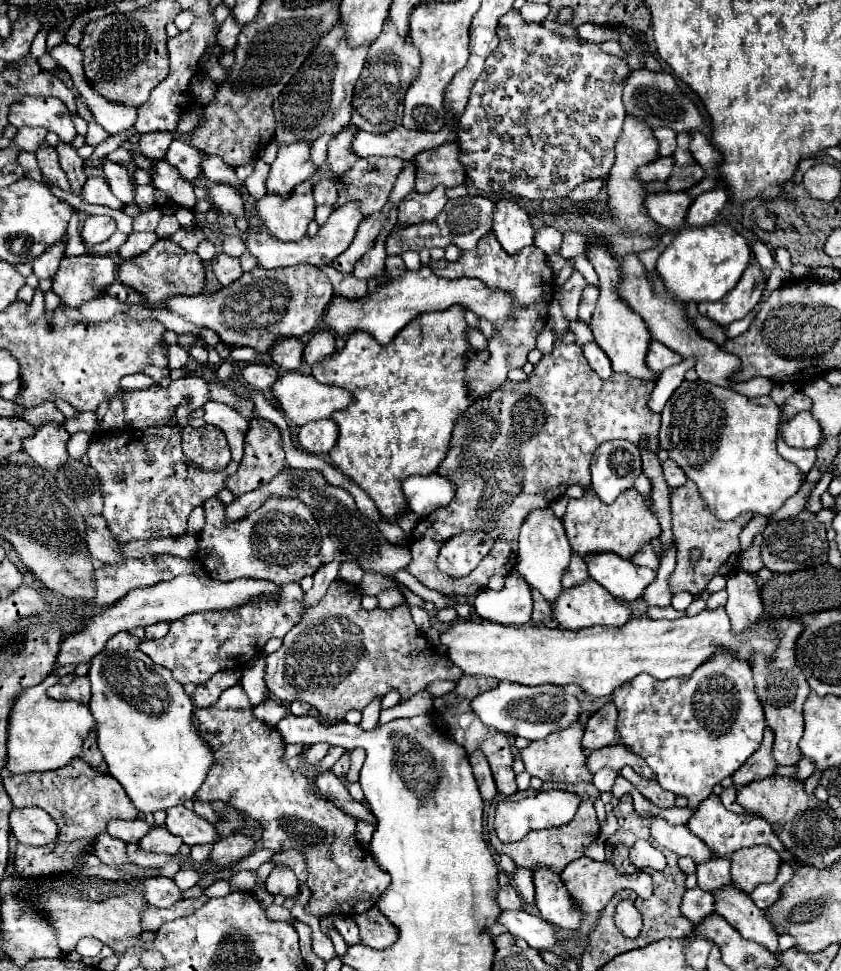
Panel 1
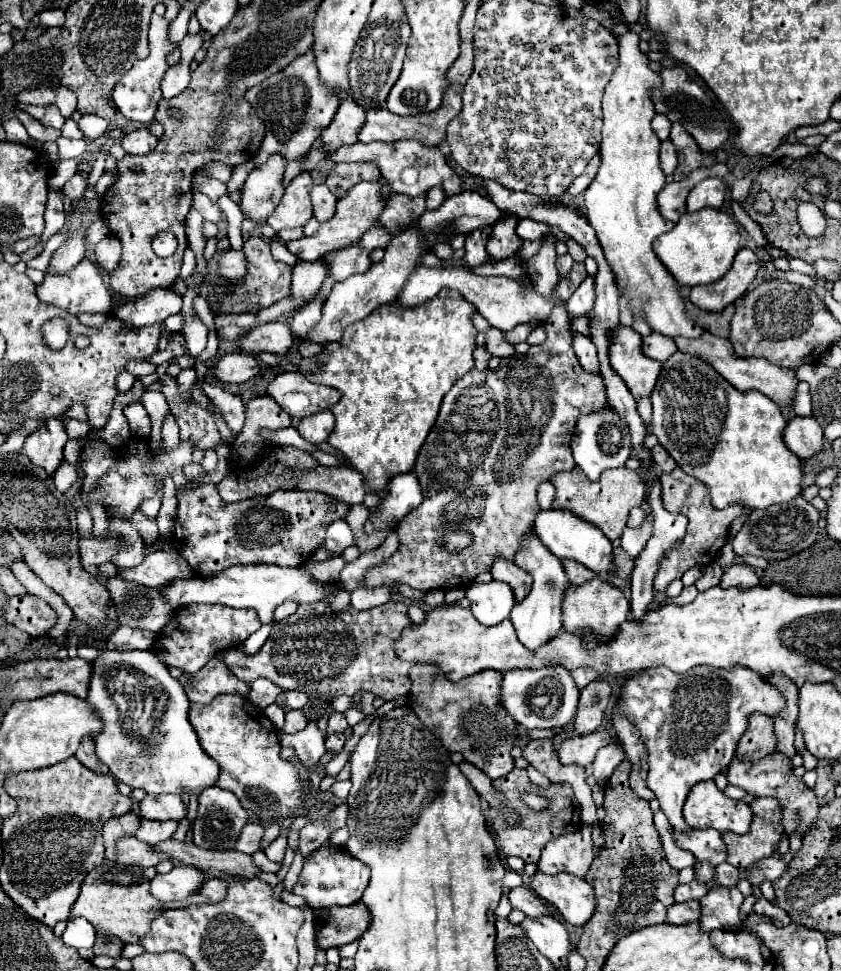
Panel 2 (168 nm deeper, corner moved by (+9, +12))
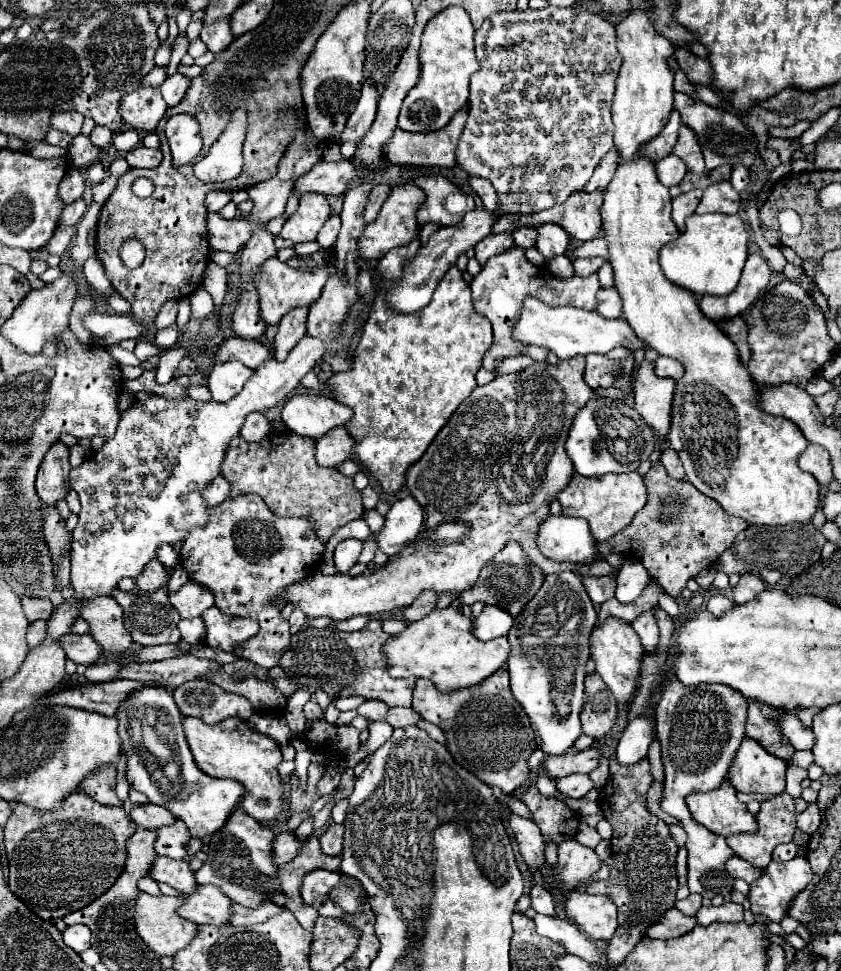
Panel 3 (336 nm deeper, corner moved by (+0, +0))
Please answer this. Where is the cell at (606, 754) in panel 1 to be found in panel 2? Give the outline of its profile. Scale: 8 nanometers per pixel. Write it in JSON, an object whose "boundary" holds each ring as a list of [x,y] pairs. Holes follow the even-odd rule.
{"boundary":[[[606,730],[592,732],[588,736],[570,736],[558,746],[558,758],[560,764],[578,764],[578,766],[588,766],[594,762],[596,752],[602,746],[608,746],[612,742],[610,734]]]}

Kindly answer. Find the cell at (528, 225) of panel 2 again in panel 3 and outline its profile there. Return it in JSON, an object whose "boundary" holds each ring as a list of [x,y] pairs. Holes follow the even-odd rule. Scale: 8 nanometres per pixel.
{"boundary":[[[519,228],[517,232],[513,232],[513,238],[519,248],[531,248],[537,242],[537,232],[535,228]]]}

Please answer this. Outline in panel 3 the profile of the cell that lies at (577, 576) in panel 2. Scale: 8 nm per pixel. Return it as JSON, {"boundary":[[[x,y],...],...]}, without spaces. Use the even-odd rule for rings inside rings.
{"boundary":[[[583,576],[581,580],[583,580],[583,586],[585,586],[589,598],[597,606],[615,596],[615,580],[611,576],[605,576],[605,578],[603,576],[601,578],[597,578],[597,576]]]}

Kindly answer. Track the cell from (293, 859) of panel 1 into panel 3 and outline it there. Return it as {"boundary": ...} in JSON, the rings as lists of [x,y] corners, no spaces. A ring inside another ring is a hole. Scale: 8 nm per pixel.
{"boundary":[[[331,824],[325,834],[319,838],[321,842],[321,850],[327,854],[327,856],[337,856],[341,854],[341,846],[343,846],[343,824]]]}

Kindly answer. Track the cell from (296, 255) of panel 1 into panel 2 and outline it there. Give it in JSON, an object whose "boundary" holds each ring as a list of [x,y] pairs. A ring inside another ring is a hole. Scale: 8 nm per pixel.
{"boundary":[[[380,180],[376,182],[360,182],[356,184],[348,196],[340,198],[338,200],[338,206],[336,206],[336,214],[332,220],[324,222],[318,230],[316,236],[312,238],[300,238],[300,240],[294,240],[294,242],[288,242],[288,250],[298,256],[300,260],[306,260],[306,262],[314,262],[318,258],[322,258],[324,254],[328,252],[334,252],[334,250],[340,250],[340,248],[348,248],[348,244],[354,244],[356,240],[360,240],[360,236],[364,236],[364,232],[378,222],[380,218],[380,212],[386,208],[386,200],[380,200]]]}

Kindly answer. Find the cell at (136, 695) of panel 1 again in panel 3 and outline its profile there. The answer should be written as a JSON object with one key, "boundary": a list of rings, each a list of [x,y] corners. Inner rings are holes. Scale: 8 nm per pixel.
{"boundary":[[[155,686],[135,690],[121,702],[115,716],[119,720],[117,732],[121,738],[121,754],[127,756],[127,782],[135,790],[143,792],[149,802],[165,806],[181,818],[191,836],[203,838],[219,830],[229,818],[229,812],[239,806],[239,796],[243,796],[245,790],[235,780],[207,776],[195,764],[183,730],[185,716],[173,702],[171,692]]]}

